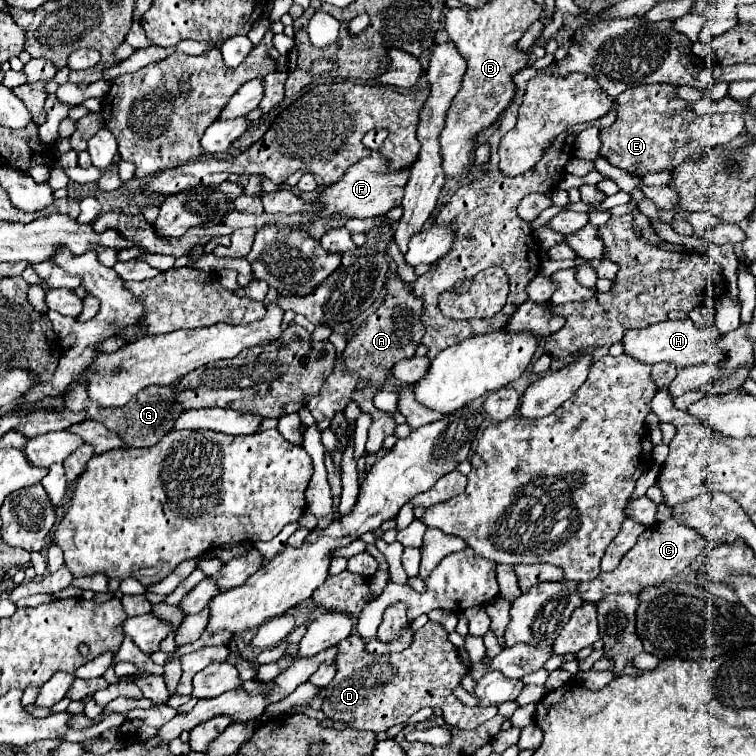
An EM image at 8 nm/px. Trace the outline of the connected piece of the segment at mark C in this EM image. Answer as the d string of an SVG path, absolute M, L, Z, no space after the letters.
M667 518L657 522L639 534L635 546L623 556L621 564L613 572L601 572L597 578L579 584L579 594L585 602L599 602L607 594L639 594L645 586L655 586L685 570L703 550L707 548L707 540L701 534L695 534L693 528L679 524L675 518Z

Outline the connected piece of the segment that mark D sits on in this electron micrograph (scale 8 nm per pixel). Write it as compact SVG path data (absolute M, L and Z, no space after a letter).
M427 622L415 632L415 640L399 654L369 654L361 636L351 634L341 642L337 654L337 674L325 690L323 714L333 722L345 722L353 730L387 732L395 724L407 722L425 706L441 708L449 726L477 728L497 714L497 708L467 708L453 696L453 688L469 672L459 660L457 648L449 642L449 632L437 624Z

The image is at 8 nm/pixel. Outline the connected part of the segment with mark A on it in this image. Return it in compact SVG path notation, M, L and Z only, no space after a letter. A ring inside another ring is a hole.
M389 274L385 292L387 294L385 294L385 300L381 302L381 306L357 330L353 330L353 334L343 350L343 360L335 360L333 372L323 382L319 394L307 402L307 408L311 410L311 414L317 422L323 418L333 420L333 416L337 412L345 412L345 406L349 402L357 402L361 412L371 414L371 420L373 420L369 426L367 452L377 452L381 448L383 438L393 434L395 426L397 426L389 414L385 414L373 406L373 396L379 390L383 390L383 384L385 384L387 376L391 374L395 362L415 356L415 350L419 348L421 338L425 334L425 326L421 320L423 300L417 294L413 294L411 284L407 284L399 274ZM359 380L367 382L367 386L361 390L357 388Z

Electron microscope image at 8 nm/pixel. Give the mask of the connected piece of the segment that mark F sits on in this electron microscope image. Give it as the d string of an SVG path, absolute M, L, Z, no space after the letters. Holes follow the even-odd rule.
M381 152L369 154L367 158L359 160L355 166L351 166L339 182L335 182L333 186L327 186L327 190L323 190L319 194L319 200L323 202L325 210L317 214L319 222L311 228L305 228L305 230L309 230L309 234L313 234L315 238L321 238L327 230L345 226L347 218L353 218L353 216L367 216L367 218L385 216L391 208L401 206L403 190L405 190L409 176L411 176L411 168L389 172L389 160ZM333 212L339 212L339 218L331 218Z

